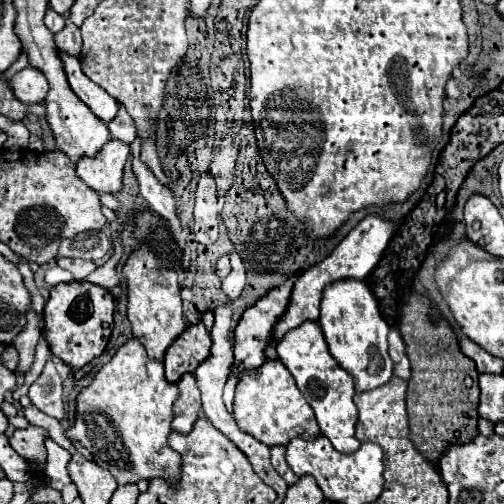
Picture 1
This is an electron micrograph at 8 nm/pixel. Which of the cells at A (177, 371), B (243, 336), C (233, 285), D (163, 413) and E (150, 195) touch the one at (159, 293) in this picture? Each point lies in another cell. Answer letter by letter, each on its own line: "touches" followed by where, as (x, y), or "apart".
A: touches (172, 343)
B: apart
C: apart
D: touches (145, 349)
E: touches (171, 238)

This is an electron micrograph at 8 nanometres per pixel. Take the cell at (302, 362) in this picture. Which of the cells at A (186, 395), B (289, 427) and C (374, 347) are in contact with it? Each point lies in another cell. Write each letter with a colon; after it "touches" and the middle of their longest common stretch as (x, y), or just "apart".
A: apart
B: touches (301, 393)
C: touches (334, 358)

